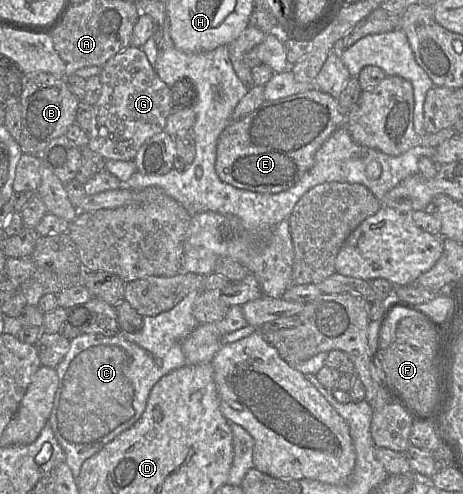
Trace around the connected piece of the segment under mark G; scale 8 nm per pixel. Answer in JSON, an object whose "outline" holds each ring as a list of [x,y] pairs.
{"outline":[[[129,46],[108,59],[101,67],[99,77],[101,95],[93,105],[87,146],[106,160],[133,160],[146,140],[164,131],[167,117],[172,112],[170,87],[158,77],[145,53],[134,46]]]}

